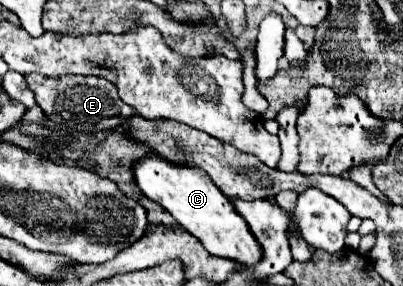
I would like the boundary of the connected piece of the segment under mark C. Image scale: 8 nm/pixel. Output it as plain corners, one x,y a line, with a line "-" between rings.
146,157
134,163
134,177
148,199
162,205
190,235
194,235
210,253
236,261
238,265
256,265
262,259
262,245
250,233
242,215
214,181
196,167
168,163
160,157

